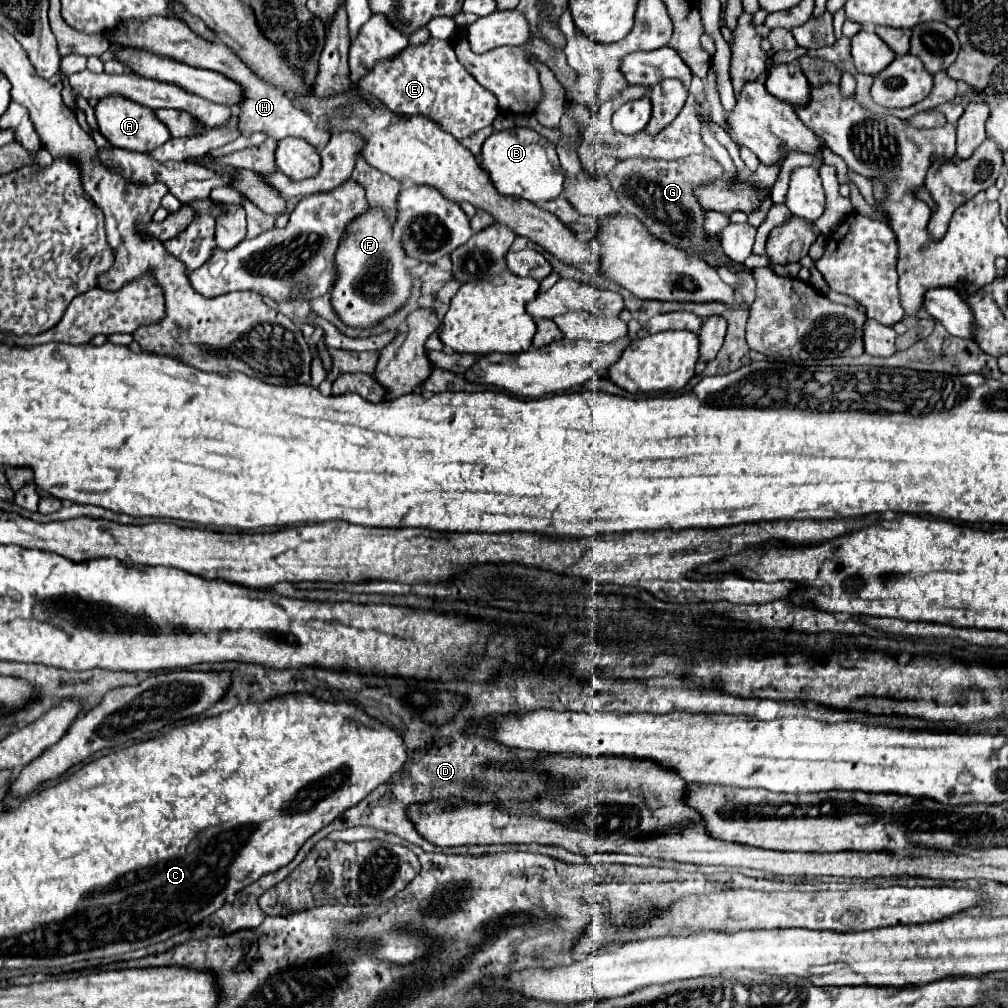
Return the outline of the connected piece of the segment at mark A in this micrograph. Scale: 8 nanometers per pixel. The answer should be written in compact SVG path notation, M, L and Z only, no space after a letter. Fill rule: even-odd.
M109 94L101 98L99 104L95 106L95 114L97 114L99 132L107 138L111 146L117 146L117 148L135 150L135 152L151 152L171 138L167 126L155 116L151 108L135 104L129 98L123 98L121 94Z

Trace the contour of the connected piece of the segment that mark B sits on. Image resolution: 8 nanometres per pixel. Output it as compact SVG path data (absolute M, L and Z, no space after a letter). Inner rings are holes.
M511 128L493 132L481 150L481 168L489 174L493 186L503 196L525 198L533 204L555 200L563 190L563 168L555 146L531 128Z

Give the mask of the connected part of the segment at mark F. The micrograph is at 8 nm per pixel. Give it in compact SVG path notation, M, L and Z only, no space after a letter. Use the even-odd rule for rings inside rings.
M369 208L347 226L335 252L337 278L329 292L331 306L345 326L369 330L407 304L413 274L405 266L405 258L403 244L393 236L393 220L383 208Z

